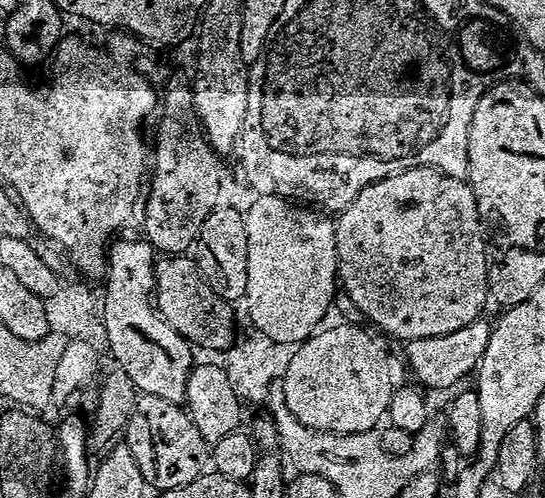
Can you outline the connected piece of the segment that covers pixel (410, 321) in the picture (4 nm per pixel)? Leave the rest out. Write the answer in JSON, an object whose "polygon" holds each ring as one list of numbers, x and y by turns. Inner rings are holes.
{"polygon":[[403,169,400,173,392,173,389,177,381,177,371,185,363,187,354,198,347,202,337,214,338,222,332,225,334,238,334,259,336,262,336,277,342,281,342,289,346,297,375,325,375,330,383,329,394,337,399,337,402,343,412,339,424,339,432,335,448,335,448,331,460,331,460,327,468,327,468,323,479,320,482,304,487,304,486,291,486,254,483,242,480,240,480,226,476,201,469,184,465,180,450,177,438,169]]}

